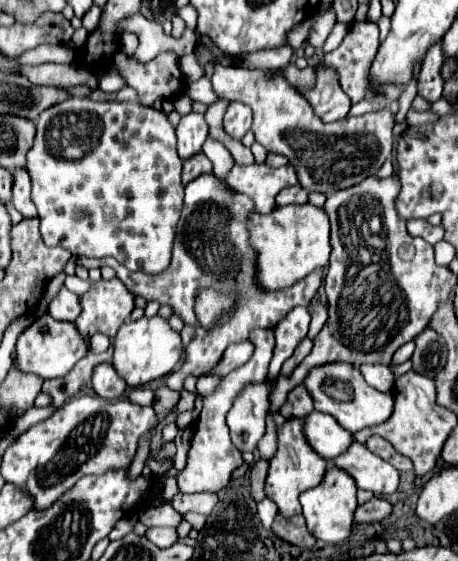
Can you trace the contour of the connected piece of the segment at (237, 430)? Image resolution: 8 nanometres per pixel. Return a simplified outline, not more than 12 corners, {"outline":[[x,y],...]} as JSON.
{"outline":[[268,383],[246,387],[226,421],[240,451],[266,431]]}

